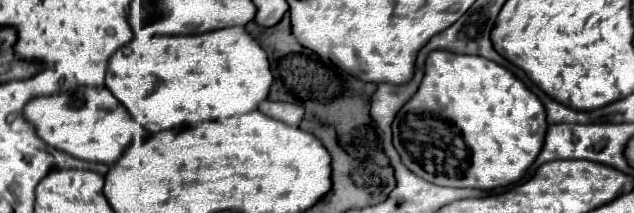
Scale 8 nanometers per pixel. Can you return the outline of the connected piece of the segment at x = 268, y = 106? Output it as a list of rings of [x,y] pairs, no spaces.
[[[265,100],[263,104],[259,104],[259,110],[265,114],[265,116],[271,116],[275,120],[281,120],[285,124],[291,124],[291,126],[299,126],[299,122],[303,120],[303,106],[299,104],[291,104],[291,102],[271,102],[271,100]]]

